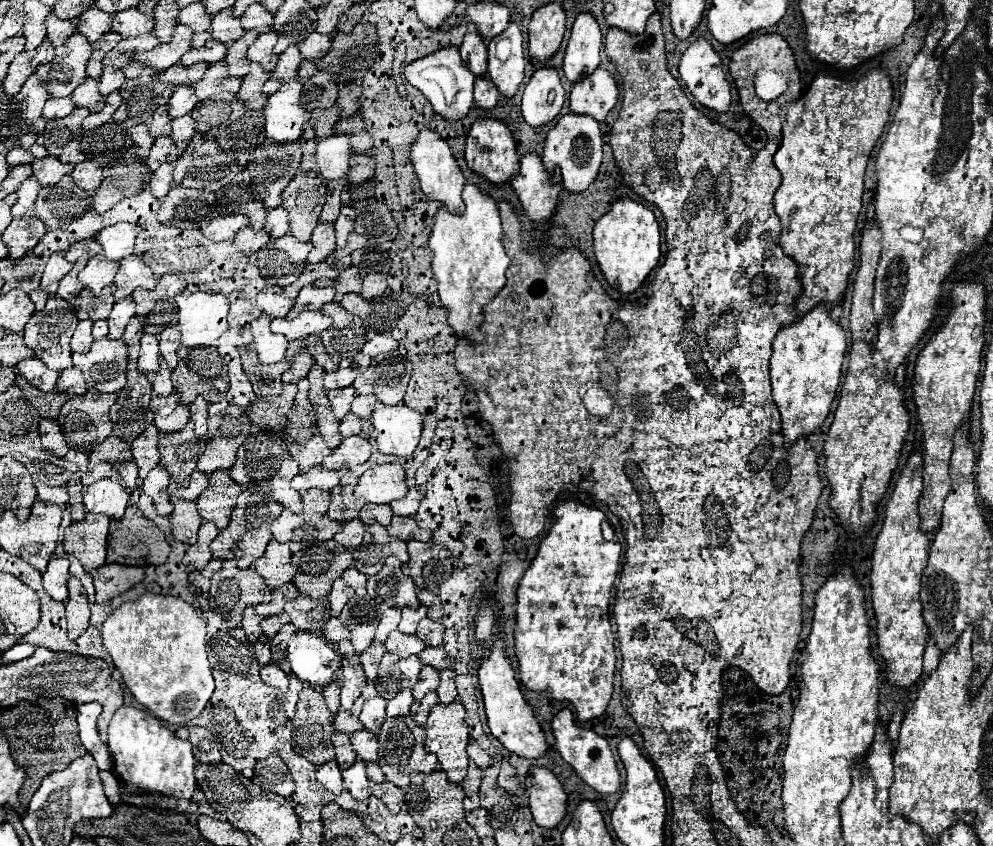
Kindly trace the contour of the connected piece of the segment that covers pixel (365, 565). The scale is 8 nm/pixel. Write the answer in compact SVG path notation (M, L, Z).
M372 524L366 528L364 540L358 548L352 550L354 556L354 566L362 572L362 574L378 574L382 568L382 562L388 556L396 556L402 562L408 560L406 554L406 542L388 536L386 528L380 524Z

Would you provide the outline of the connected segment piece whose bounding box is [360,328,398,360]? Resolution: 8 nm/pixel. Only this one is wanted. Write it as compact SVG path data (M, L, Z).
M378 328L378 332L362 346L360 352L370 356L370 360L372 360L380 354L398 352L398 342L394 342L394 334L386 334L386 332L382 332L382 328Z

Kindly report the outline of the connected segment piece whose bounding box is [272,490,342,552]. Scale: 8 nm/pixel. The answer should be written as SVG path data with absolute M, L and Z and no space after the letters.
M310 490L302 504L304 510L300 514L284 510L272 522L274 540L286 542L292 552L304 550L316 542L332 540L334 534L342 530L342 524L330 520L326 514L330 506L330 492Z

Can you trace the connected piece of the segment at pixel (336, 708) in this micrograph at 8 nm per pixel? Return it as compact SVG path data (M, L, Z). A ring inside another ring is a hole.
M330 684L330 688L324 688L322 690L322 696L326 700L326 704L330 706L330 712L332 714L338 714L340 712L340 686L338 684Z

